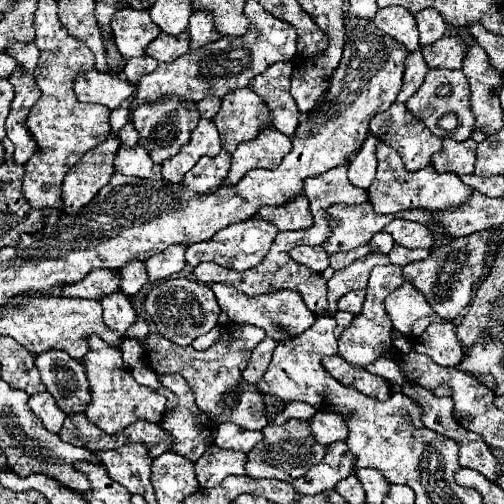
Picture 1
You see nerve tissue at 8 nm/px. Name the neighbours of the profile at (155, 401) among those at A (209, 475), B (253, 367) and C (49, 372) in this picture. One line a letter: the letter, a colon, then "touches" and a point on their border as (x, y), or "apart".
A: apart
B: apart
C: touches (89, 388)

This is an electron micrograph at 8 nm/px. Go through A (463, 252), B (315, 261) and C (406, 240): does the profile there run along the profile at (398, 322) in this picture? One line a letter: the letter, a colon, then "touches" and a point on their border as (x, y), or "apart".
A: touches (426, 300)
B: apart
C: apart

